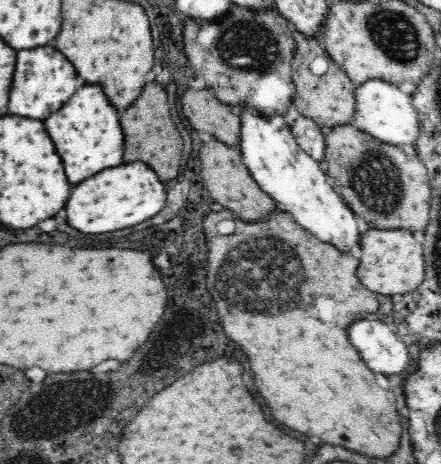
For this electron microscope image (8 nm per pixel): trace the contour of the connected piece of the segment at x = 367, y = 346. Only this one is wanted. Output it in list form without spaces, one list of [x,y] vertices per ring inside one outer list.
[[[364,318],[350,328],[350,342],[358,348],[368,368],[378,374],[400,376],[415,368],[408,345],[399,338],[392,325]]]

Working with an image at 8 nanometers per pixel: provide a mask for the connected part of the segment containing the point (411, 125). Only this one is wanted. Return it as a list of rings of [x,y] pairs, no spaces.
[[[380,79],[368,80],[356,88],[356,114],[352,124],[370,137],[386,144],[411,151],[420,139],[420,122],[412,104],[412,97],[397,86]]]

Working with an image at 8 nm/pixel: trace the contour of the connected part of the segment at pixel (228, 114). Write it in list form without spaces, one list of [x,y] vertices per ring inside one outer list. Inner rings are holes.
[[[188,90],[181,101],[184,104],[182,112],[192,128],[204,132],[200,136],[219,140],[231,147],[240,145],[242,121],[238,112],[220,102],[212,90]]]

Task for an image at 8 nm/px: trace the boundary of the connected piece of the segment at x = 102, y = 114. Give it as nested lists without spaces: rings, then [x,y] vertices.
[[[88,84],[80,88],[56,114],[44,122],[58,154],[62,156],[70,182],[82,182],[84,178],[90,178],[104,168],[122,164],[124,132],[120,126],[118,110],[108,102],[102,86]]]

